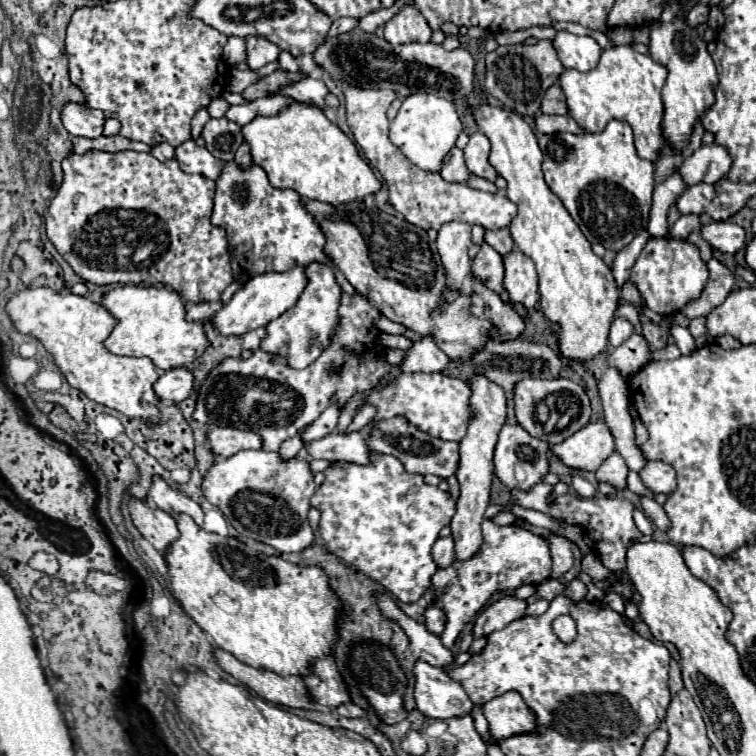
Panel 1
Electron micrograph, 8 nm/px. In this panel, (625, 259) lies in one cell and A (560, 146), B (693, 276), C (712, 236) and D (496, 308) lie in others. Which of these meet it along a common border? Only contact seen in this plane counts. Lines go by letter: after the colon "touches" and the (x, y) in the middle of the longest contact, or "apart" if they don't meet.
A: touches (631, 241)
B: touches (637, 258)
C: apart
D: apart

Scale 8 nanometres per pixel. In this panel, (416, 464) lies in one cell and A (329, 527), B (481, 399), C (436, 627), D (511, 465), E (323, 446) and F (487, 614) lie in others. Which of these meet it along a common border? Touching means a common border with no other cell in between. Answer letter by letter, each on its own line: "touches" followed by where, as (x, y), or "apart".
A: touches (399, 461)
B: touches (458, 458)
C: apart
D: apart
E: touches (366, 441)
F: apart

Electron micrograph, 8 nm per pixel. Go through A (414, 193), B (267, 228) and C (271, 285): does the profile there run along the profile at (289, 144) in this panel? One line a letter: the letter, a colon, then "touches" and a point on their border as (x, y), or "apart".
A: touches (363, 154)
B: touches (273, 184)
C: apart

